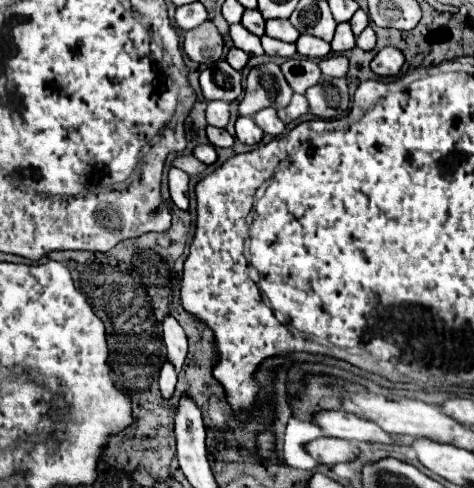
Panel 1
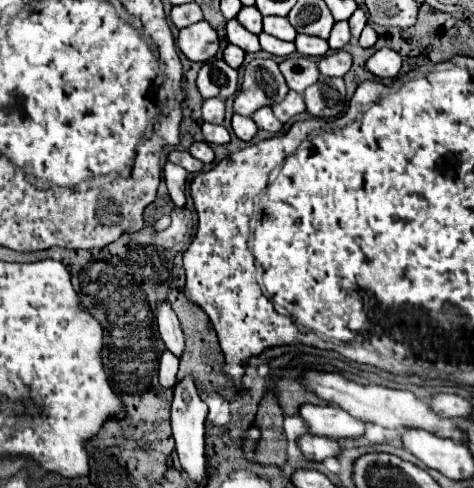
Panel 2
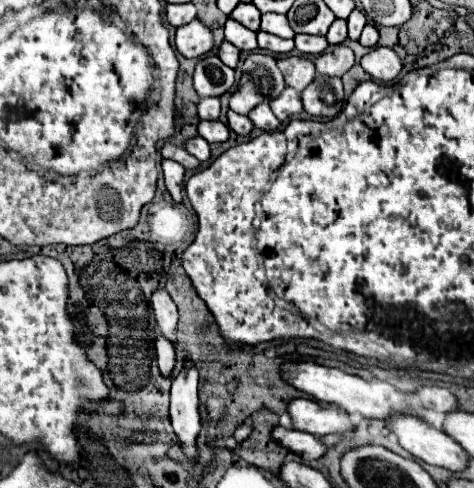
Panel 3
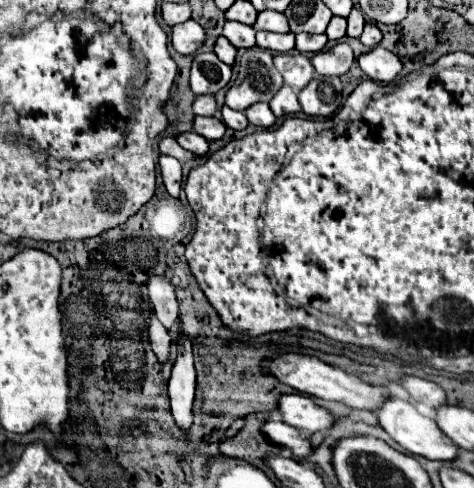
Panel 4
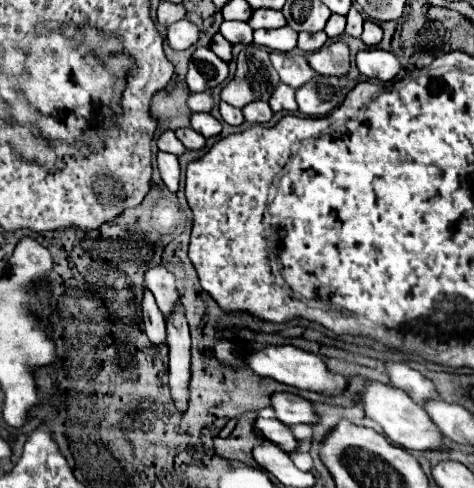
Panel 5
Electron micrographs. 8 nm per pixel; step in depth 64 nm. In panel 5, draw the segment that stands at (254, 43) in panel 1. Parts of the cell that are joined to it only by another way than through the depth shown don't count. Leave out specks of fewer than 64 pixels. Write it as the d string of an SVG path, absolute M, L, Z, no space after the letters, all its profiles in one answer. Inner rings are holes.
M222 22L220 32L232 44L252 44L254 30L248 26L248 22Z

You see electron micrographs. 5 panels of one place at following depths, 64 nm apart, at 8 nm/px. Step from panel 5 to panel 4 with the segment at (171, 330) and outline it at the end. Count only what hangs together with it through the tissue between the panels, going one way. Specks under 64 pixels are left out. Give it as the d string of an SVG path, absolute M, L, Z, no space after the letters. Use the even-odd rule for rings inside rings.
M180 336L178 358L172 368L168 394L170 394L170 404L172 404L170 412L174 416L176 426L184 434L188 434L190 426L194 424L194 418L192 418L194 392L196 392L196 370L192 362L192 348L190 348L190 340Z

